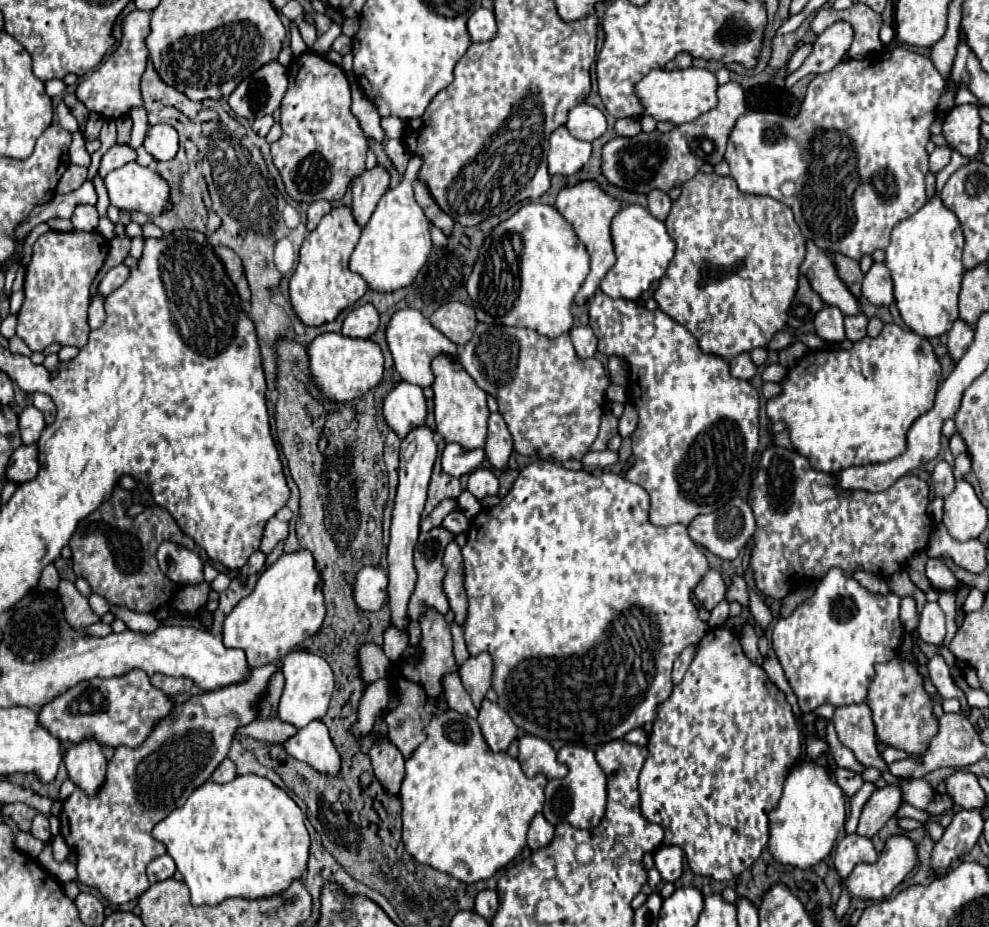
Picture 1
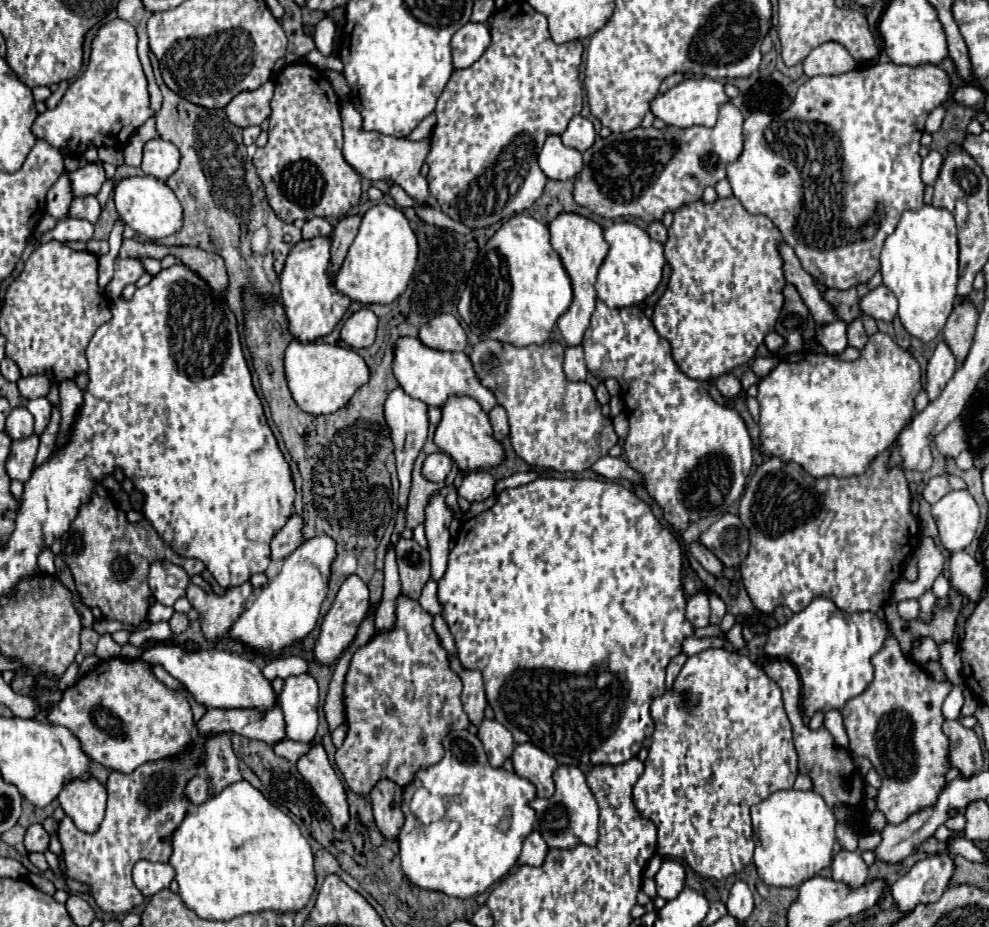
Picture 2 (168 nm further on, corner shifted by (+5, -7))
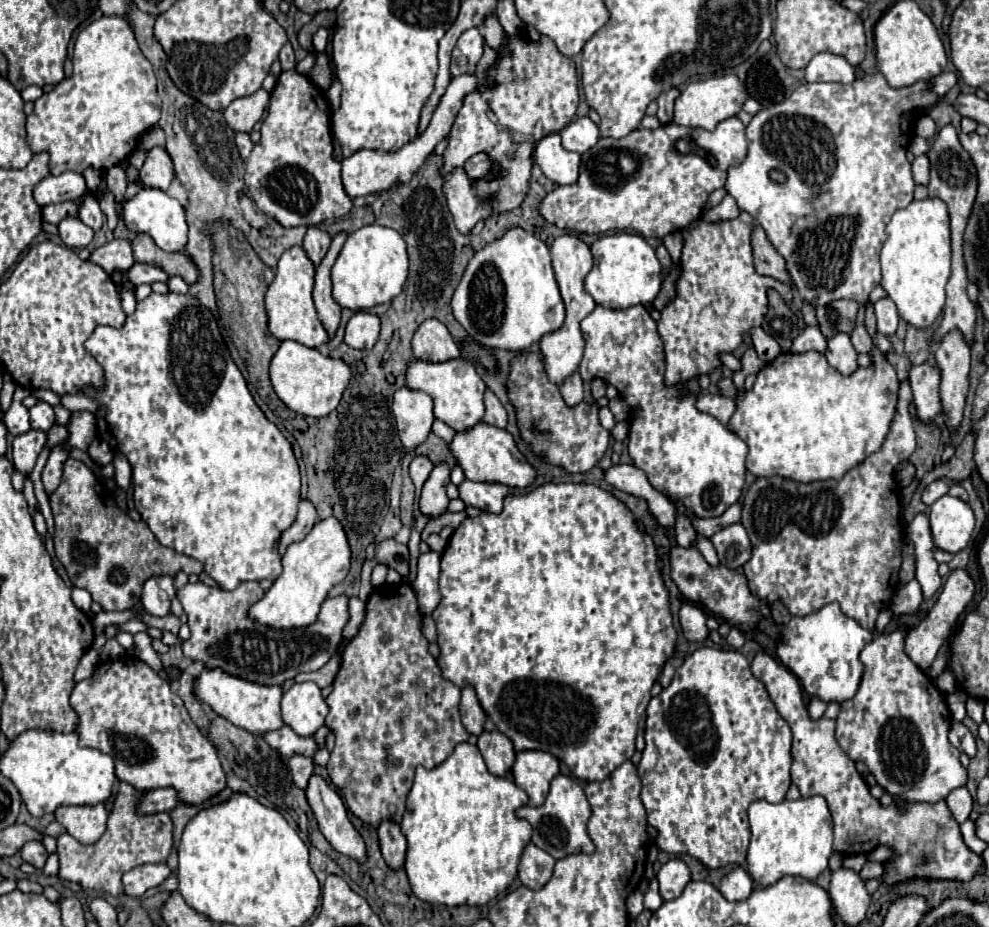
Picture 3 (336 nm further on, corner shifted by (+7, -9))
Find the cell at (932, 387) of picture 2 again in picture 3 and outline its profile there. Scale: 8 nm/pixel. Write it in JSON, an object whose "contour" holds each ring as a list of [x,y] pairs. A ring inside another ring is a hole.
{"contour":[[[917,365],[909,369],[909,383],[913,389],[913,403],[917,407],[917,417],[921,421],[933,421],[935,415],[941,411],[941,371],[937,365]]]}

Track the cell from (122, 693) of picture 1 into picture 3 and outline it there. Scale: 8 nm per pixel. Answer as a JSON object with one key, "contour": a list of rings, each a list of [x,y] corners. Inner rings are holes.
{"contour":[[[125,657],[125,661],[105,661],[93,673],[95,679],[89,677],[79,681],[71,693],[71,707],[79,717],[75,733],[85,747],[93,747],[111,755],[119,781],[125,781],[143,791],[157,787],[175,787],[179,791],[179,799],[189,805],[199,805],[225,787],[225,771],[213,743],[191,721],[183,699],[179,695],[173,695],[169,683],[155,675],[151,667],[147,667],[137,657],[135,661],[131,657]]]}

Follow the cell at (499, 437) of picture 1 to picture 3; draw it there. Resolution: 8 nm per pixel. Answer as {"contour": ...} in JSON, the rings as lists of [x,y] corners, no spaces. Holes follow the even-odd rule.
{"contour":[[[487,389],[485,393],[485,415],[483,415],[483,423],[505,429],[507,425],[507,413],[503,409],[503,405],[499,403],[499,399]]]}

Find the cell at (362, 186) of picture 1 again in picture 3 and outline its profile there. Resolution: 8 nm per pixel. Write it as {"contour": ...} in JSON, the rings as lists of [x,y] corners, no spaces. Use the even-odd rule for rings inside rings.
{"contour":[[[341,231],[333,237],[331,247],[327,251],[327,255],[323,257],[323,261],[317,267],[317,275],[315,275],[315,289],[313,289],[313,301],[315,301],[315,309],[317,315],[321,319],[321,323],[327,327],[329,337],[335,335],[337,327],[339,327],[339,319],[341,319],[341,307],[339,303],[333,299],[331,295],[331,269],[335,265],[335,259],[343,247],[347,239],[347,233]]]}

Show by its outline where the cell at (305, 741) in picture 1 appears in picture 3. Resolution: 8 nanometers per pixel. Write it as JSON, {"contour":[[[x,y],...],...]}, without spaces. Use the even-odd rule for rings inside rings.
{"contour":[[[313,773],[305,793],[315,813],[319,831],[333,845],[333,849],[357,861],[365,861],[363,837],[357,833],[357,829],[349,821],[347,807],[339,791],[331,783],[327,783],[321,775]]]}

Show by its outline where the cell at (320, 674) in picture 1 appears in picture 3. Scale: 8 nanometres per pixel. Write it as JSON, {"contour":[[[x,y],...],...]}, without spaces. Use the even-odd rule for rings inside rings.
{"contour":[[[295,683],[281,699],[283,723],[299,737],[311,737],[327,717],[327,703],[315,683]]]}

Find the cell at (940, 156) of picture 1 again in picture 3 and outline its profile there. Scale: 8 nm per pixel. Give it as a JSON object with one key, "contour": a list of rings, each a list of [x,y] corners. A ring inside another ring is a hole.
{"contour":[[[927,155],[915,157],[915,161],[911,165],[913,165],[915,183],[917,185],[927,185],[929,183],[929,159],[927,159]]]}

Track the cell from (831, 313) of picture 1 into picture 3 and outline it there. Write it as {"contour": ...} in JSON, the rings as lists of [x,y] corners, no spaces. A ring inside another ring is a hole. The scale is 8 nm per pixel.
{"contour":[[[837,333],[829,339],[825,357],[831,367],[835,367],[843,375],[851,375],[851,371],[855,371],[857,367],[857,351],[853,349],[847,333]]]}

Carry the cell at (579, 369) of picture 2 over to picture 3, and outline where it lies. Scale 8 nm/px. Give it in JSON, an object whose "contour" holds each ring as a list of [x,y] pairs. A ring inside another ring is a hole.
{"contour":[[[575,371],[573,375],[569,375],[563,383],[561,383],[561,395],[565,399],[567,405],[575,405],[583,401],[583,379],[579,375],[579,371]]]}

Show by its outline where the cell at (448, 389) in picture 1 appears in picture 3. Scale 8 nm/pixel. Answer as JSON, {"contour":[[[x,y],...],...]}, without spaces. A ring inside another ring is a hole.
{"contour":[[[479,421],[467,431],[457,431],[447,447],[453,453],[457,465],[463,469],[465,477],[471,481],[495,481],[495,483],[523,489],[535,479],[535,469],[525,461],[513,437],[505,429],[489,427],[487,423]]]}

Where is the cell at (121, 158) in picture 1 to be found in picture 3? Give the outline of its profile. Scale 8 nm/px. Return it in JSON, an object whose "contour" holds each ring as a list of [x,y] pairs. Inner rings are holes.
{"contour":[[[67,171],[63,175],[49,175],[35,187],[35,201],[45,207],[49,203],[61,203],[61,201],[77,201],[87,193],[87,183],[81,173]]]}

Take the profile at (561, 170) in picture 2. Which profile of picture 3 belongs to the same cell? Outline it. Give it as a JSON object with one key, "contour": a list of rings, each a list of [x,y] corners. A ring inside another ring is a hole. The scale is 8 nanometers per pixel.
{"contour":[[[559,133],[543,137],[535,147],[535,163],[541,167],[545,177],[557,185],[571,185],[577,181],[579,159],[579,153],[571,153],[561,147]]]}

